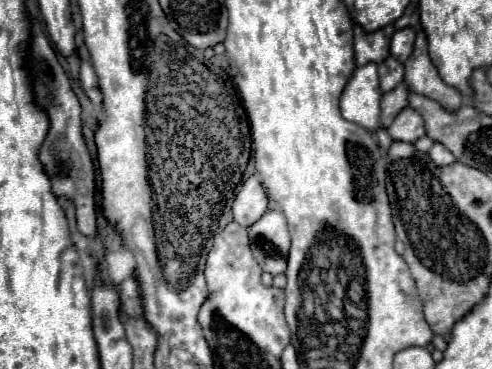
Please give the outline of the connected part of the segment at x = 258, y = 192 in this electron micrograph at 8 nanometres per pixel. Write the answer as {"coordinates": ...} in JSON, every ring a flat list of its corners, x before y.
{"coordinates":[[250,176,244,184,242,190,238,192,234,204,232,204,232,214,234,220,240,226,252,226,258,218,262,218,262,214,268,210,268,198,266,198,266,190,260,182,258,176]]}

